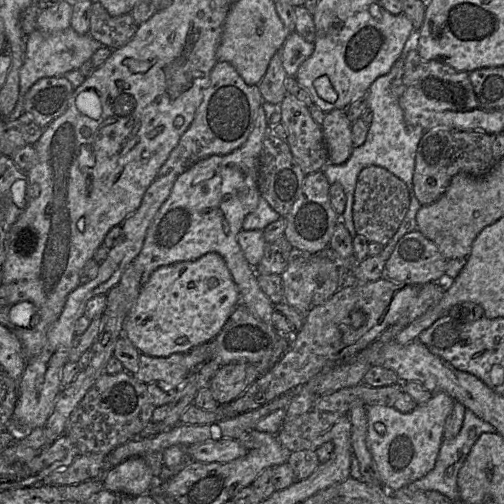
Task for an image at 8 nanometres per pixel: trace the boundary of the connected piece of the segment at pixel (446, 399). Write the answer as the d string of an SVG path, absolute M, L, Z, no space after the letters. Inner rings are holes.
M438 392L434 393L427 402L417 404L416 408L408 413L401 413L393 406L373 405L367 407L368 433L366 443L377 466L382 486L385 489L393 493L422 478L434 468L444 439L445 422L453 409L454 402L448 394ZM377 422L384 424L386 429L383 434L376 431L374 426Z

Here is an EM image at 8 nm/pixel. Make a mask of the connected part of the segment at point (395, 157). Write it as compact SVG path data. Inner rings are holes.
M409 37L402 56L393 64L391 70L387 74L376 78L367 91L367 107L372 111L372 121L369 124L365 142L361 146L353 148L350 157L345 163L341 165L328 163L322 169L330 185L339 184L343 187L346 203L340 220L352 238L357 235L353 223L352 208L357 177L361 170L370 165L380 166L405 183L410 198L409 208L394 236L383 246L380 256L384 261L388 260L395 245L405 234L417 230L416 214L422 206L414 194L412 181L417 146L425 131L420 126L409 126L405 123L404 113L399 105L399 100L392 94L390 89L391 82L394 78L402 78L404 58L410 48Z

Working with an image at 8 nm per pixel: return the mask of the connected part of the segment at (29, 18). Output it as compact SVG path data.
M36 1L21 14L21 28L23 33L27 35L26 52L23 65L19 70L18 100L13 111L9 115L8 121L18 120L25 113L24 96L38 80L45 77L61 77L72 70L79 70L86 61L91 59L98 49L104 47L89 34L80 35L71 27L50 34L37 30L36 19L39 12L40 9Z

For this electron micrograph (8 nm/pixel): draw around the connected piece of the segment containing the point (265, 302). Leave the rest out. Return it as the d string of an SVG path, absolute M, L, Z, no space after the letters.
M261 105L254 126L241 147L226 155L209 156L178 176L169 197L147 230L140 253L132 262L141 273L141 285L159 267L196 260L208 252L217 252L225 260L238 287L240 304L244 304L264 323L272 324L274 305L259 287L255 268L249 265L237 242L244 218L258 206L259 158L267 127Z

